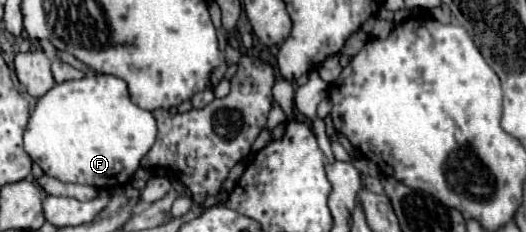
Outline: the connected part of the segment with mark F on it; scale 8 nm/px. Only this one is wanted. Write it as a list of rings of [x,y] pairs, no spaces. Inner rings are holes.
[[[88,73],[82,79],[56,83],[48,93],[38,97],[24,131],[24,149],[40,169],[66,183],[92,185],[96,189],[114,189],[126,185],[140,165],[140,159],[156,141],[156,121],[150,111],[134,105],[128,97],[126,83],[114,75]]]

